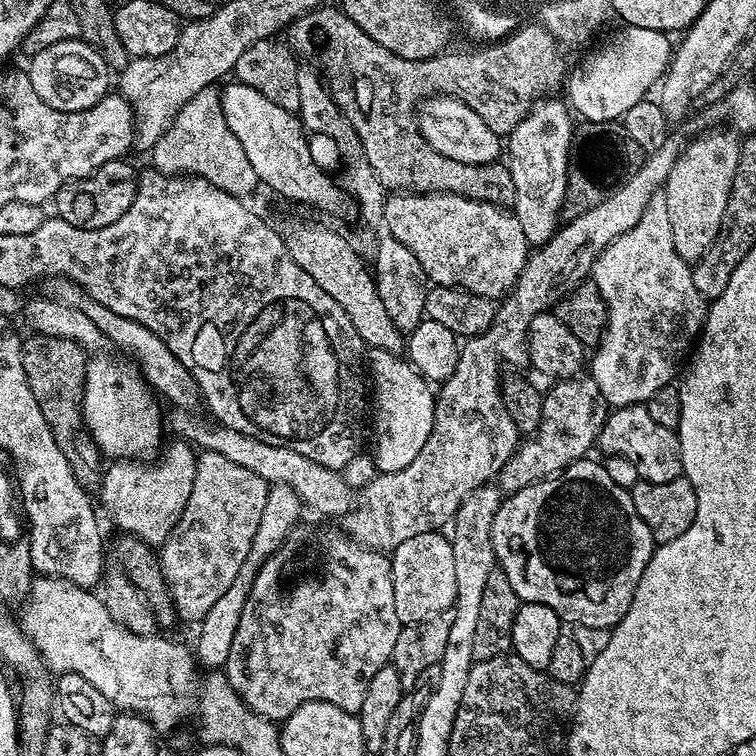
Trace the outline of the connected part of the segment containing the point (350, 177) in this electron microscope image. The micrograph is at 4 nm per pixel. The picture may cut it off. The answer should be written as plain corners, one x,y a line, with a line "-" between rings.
306,66
300,68
298,98
300,99
298,115
305,133
311,134
313,137
315,137
314,135
325,136
326,139
336,143
337,150
344,155
344,169
341,170
340,177
338,176
343,191
347,195
349,192
356,199
356,204
360,207
360,216
366,223
379,225
383,218
386,190
378,182
370,162
366,162
366,154
362,150
362,142
358,138
358,134
353,130
352,123
344,117
340,107
332,101
332,94
328,91
319,71
316,73
314,69
306,68

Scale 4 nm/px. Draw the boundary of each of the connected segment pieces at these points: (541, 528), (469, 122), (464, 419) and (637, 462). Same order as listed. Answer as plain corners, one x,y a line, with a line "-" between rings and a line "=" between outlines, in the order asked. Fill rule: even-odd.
592,459
575,460
557,476
547,476
501,499
498,514
494,514
492,541
496,563
510,578
520,601
550,606
568,626
611,630
630,610
638,578
642,578
642,570
652,557
654,541
650,526
634,510
631,491
618,486
599,459
=
436,94
422,100
416,110
416,121
419,132
426,139
427,144
436,153
453,159
454,162
463,162
467,165
492,164
503,153
501,137
494,134
470,106
466,106
461,100
454,99
452,96
=
487,332
469,337
461,345
454,372
437,391
430,437
414,461
402,470
377,473
373,482
359,489
356,505
343,517
342,528
360,544
388,554
417,534
447,527
466,497
475,488
485,487
518,449
520,433
502,402
500,388
492,388
492,352
484,352
484,335
488,336
=
631,404
625,408
612,408
608,413
606,422
600,431
598,448
604,451
605,457
621,456
627,462
638,470
641,480
650,482
674,482
674,478
682,475
684,467
682,466
682,454
680,453
680,437
675,431
659,422
650,419
650,414
644,408
643,404

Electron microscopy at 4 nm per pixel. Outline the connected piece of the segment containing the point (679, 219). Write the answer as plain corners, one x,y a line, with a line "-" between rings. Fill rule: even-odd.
708,132
693,144
685,143
662,189
666,211
670,213
670,230
674,233
674,250
689,262
702,259
725,222
726,206
736,182
742,147
741,141
736,141
737,137
728,132

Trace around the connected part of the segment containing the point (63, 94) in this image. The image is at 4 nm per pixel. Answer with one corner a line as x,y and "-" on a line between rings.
82,38
54,42
31,56
27,63
26,71
34,90
38,90
38,98
54,106
54,110
63,112
86,110
98,103
102,97
109,95
110,69

